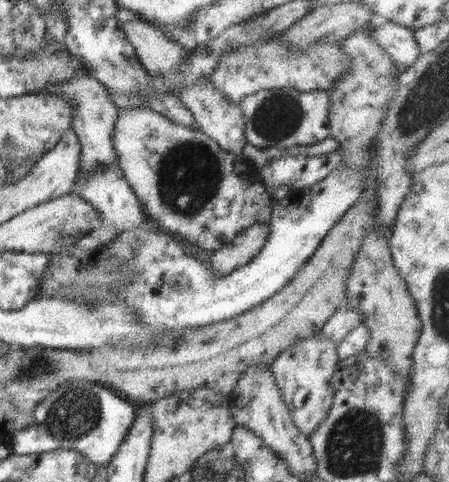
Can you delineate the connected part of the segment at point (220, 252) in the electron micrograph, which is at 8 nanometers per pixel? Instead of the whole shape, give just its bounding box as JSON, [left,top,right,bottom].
[208,222,270,275]

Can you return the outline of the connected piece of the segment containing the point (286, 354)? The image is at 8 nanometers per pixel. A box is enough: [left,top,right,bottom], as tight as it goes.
[272,334,338,437]

